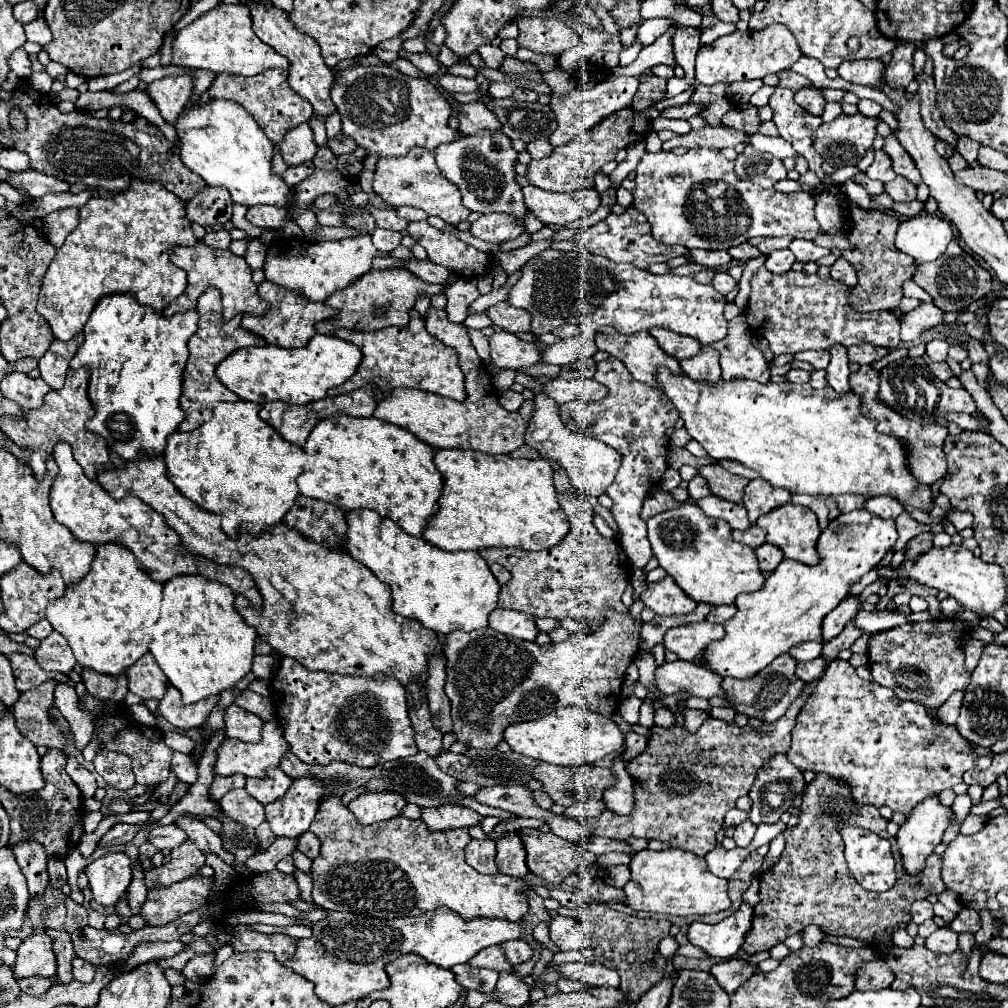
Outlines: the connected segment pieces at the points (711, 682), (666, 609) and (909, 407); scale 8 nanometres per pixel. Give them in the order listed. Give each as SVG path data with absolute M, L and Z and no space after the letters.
M672 661L664 663L662 667L656 669L656 689L674 695L678 691L686 691L694 697L702 699L712 699L712 697L724 697L726 693L722 691L722 677L706 671L698 663L688 663L688 661Z
M670 575L656 583L648 583L640 599L658 615L686 615L696 609L696 603L676 585Z
M904 357L884 367L880 371L880 393L878 395L888 407L898 411L902 417L914 419L918 423L932 423L934 419L944 417L944 413L948 411L962 411L962 413L984 417L980 411L976 411L976 403L966 389L950 389L940 379L934 379L934 375L930 373L930 369L926 367L922 359Z

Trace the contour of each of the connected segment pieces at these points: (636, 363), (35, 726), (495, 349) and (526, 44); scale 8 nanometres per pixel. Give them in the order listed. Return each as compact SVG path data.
M602 327L596 331L596 345L600 351L608 351L612 357L620 359L638 381L654 385L658 365L668 367L672 373L680 373L678 361L666 355L648 331L622 335L614 331L614 327Z
M50 679L34 689L20 693L14 703L14 717L18 731L34 745L46 745L48 749L62 749L68 745L64 733L52 723L48 711L54 705L56 681Z
M496 331L490 337L490 355L494 365L514 371L536 365L540 361L540 353L534 343L526 343L508 331Z
M520 19L518 29L518 47L530 49L534 53L560 55L580 43L578 33L560 19Z

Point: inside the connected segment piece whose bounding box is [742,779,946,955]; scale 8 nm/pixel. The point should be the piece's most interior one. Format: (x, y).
(810, 884)

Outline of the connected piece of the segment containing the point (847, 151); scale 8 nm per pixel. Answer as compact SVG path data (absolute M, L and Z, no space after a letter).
M840 115L830 123L820 125L814 149L832 167L856 165L872 147L878 119L856 115Z

